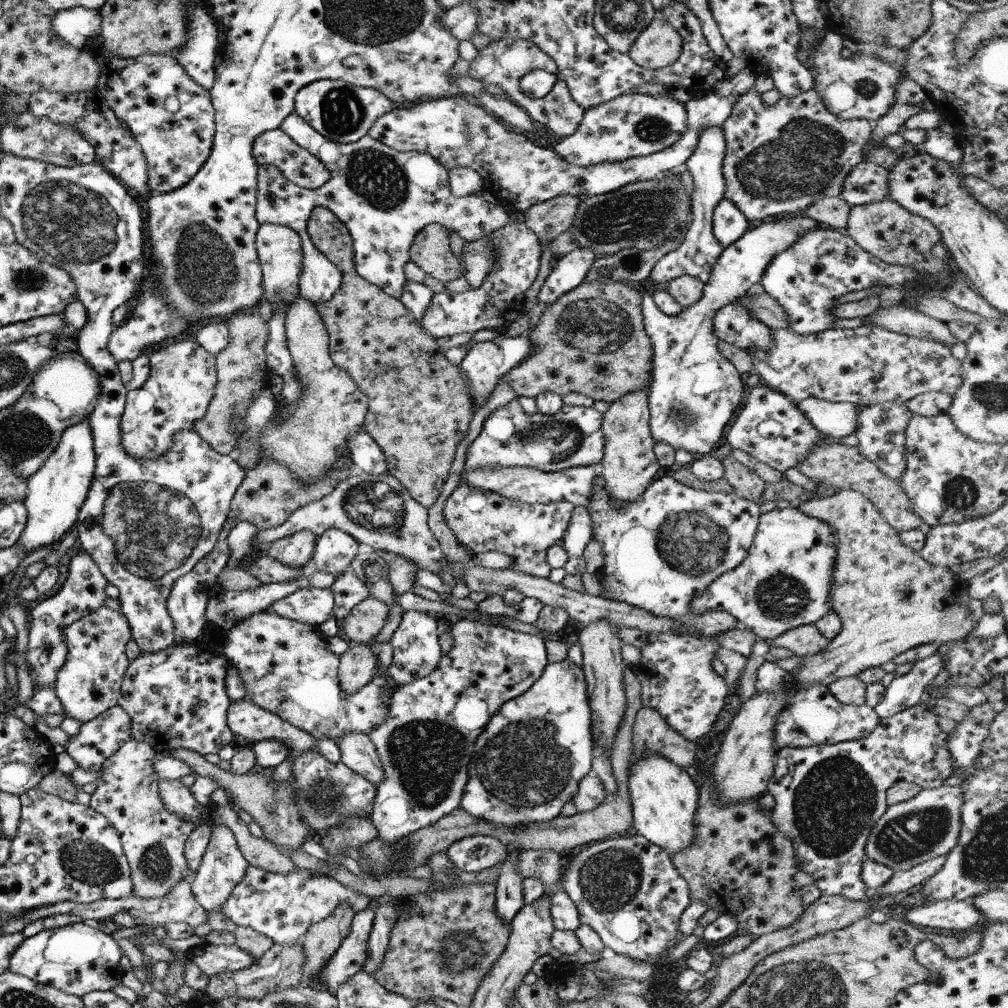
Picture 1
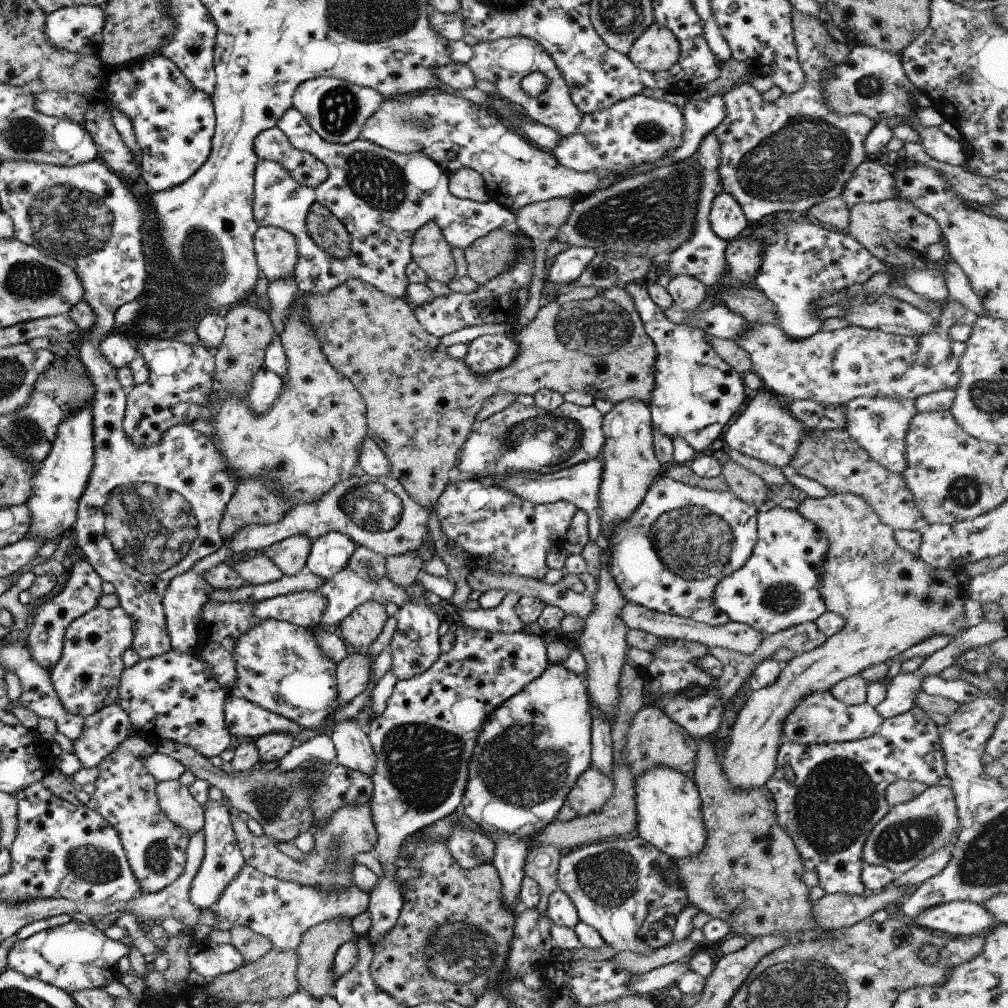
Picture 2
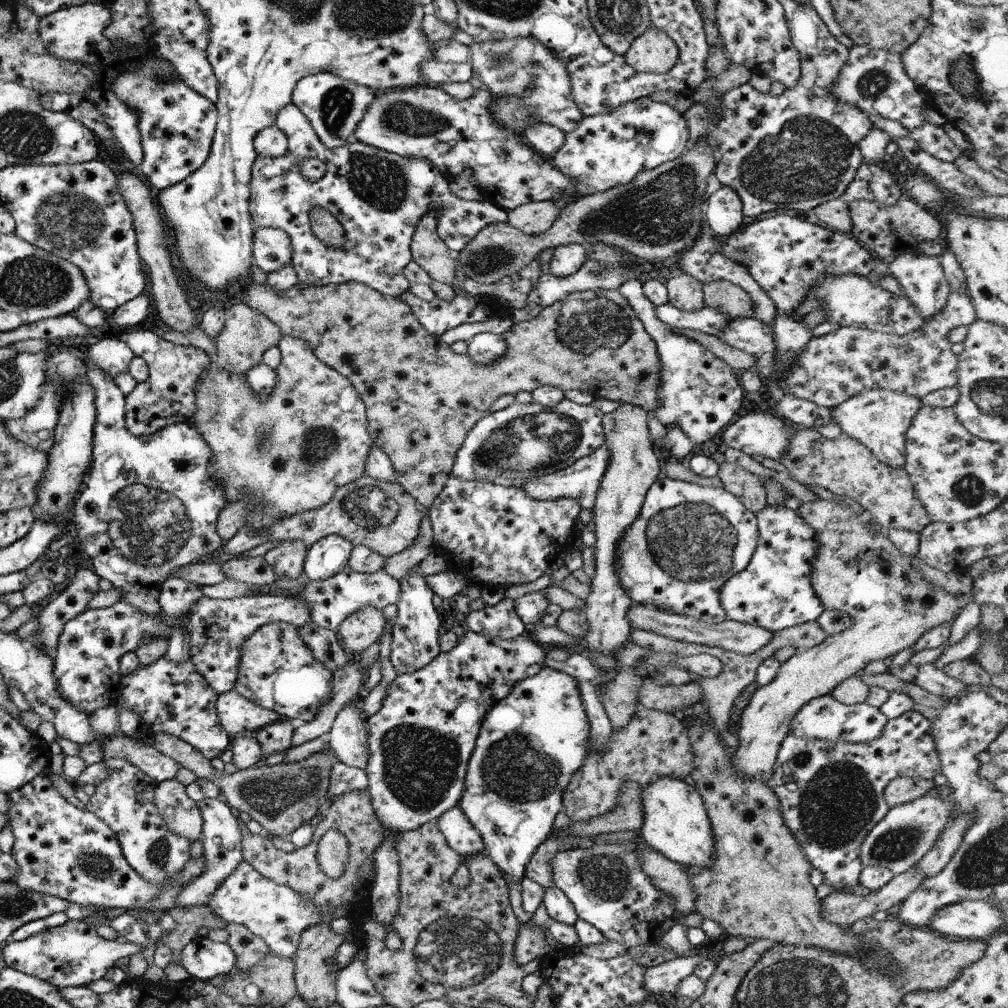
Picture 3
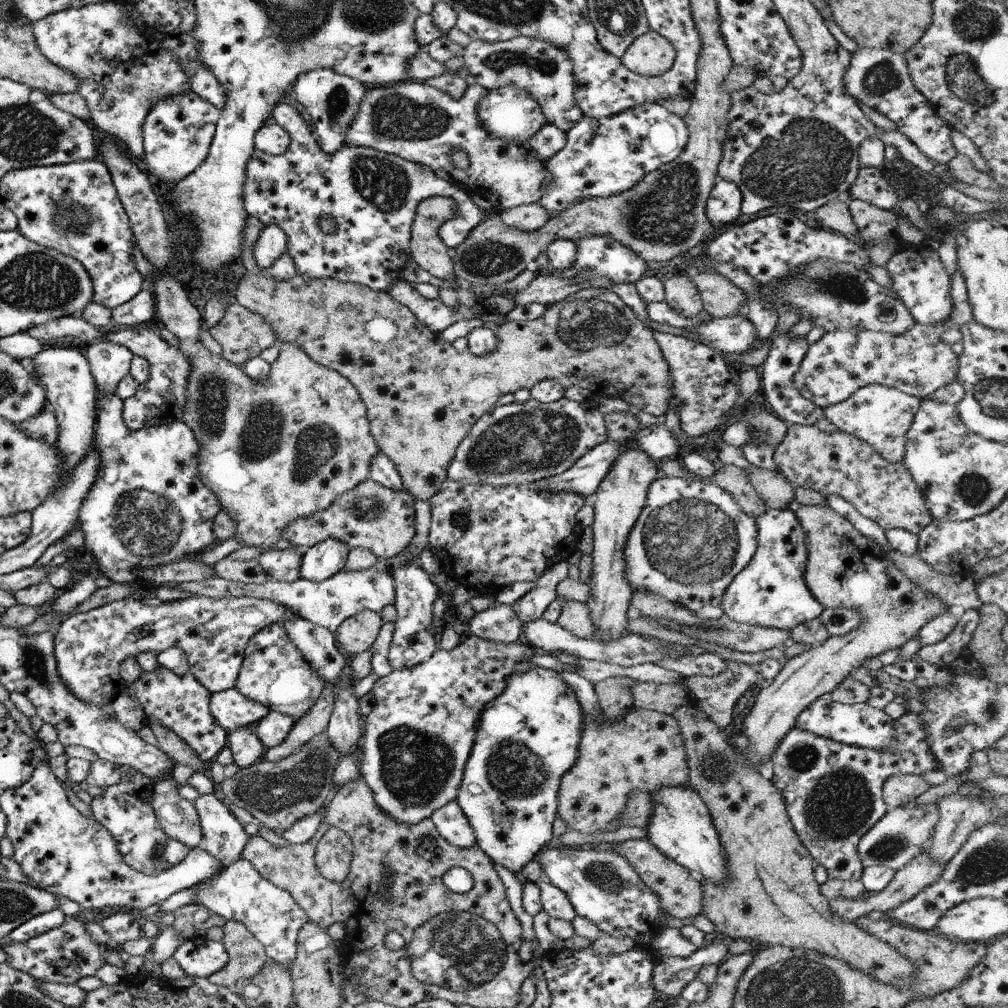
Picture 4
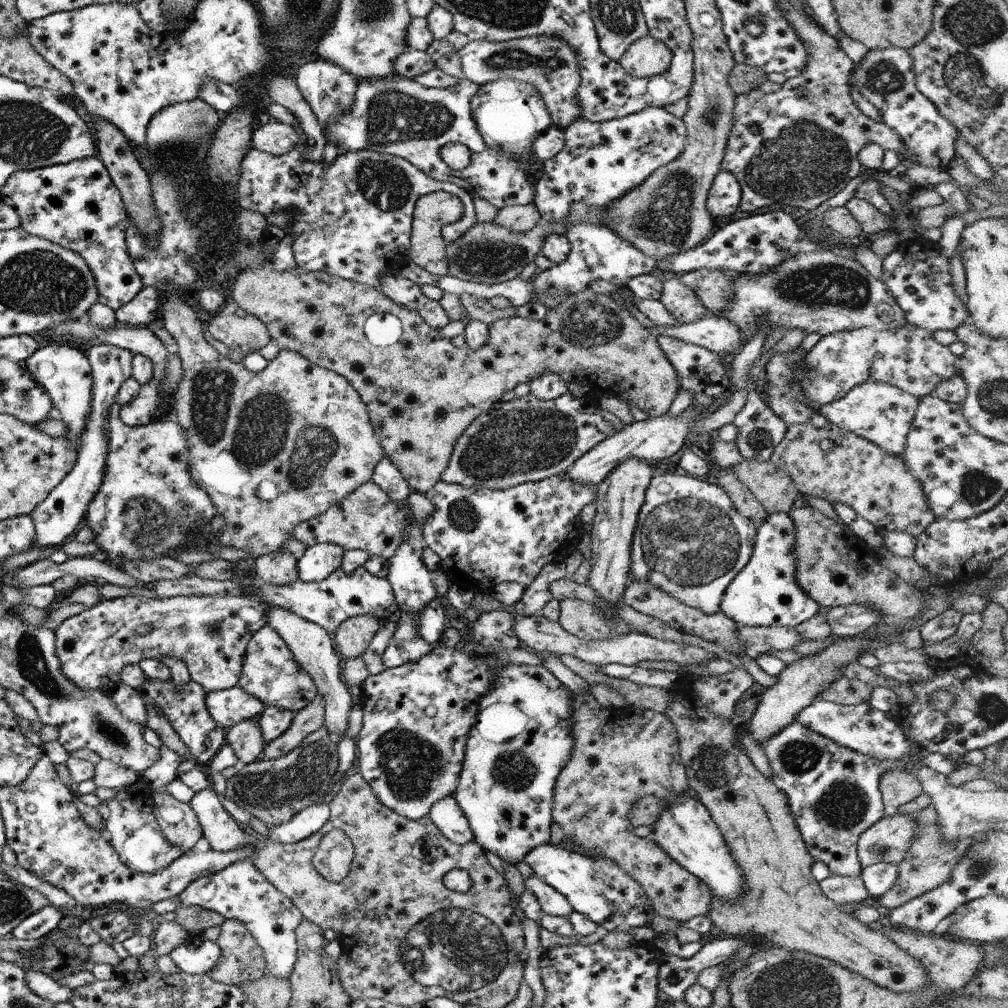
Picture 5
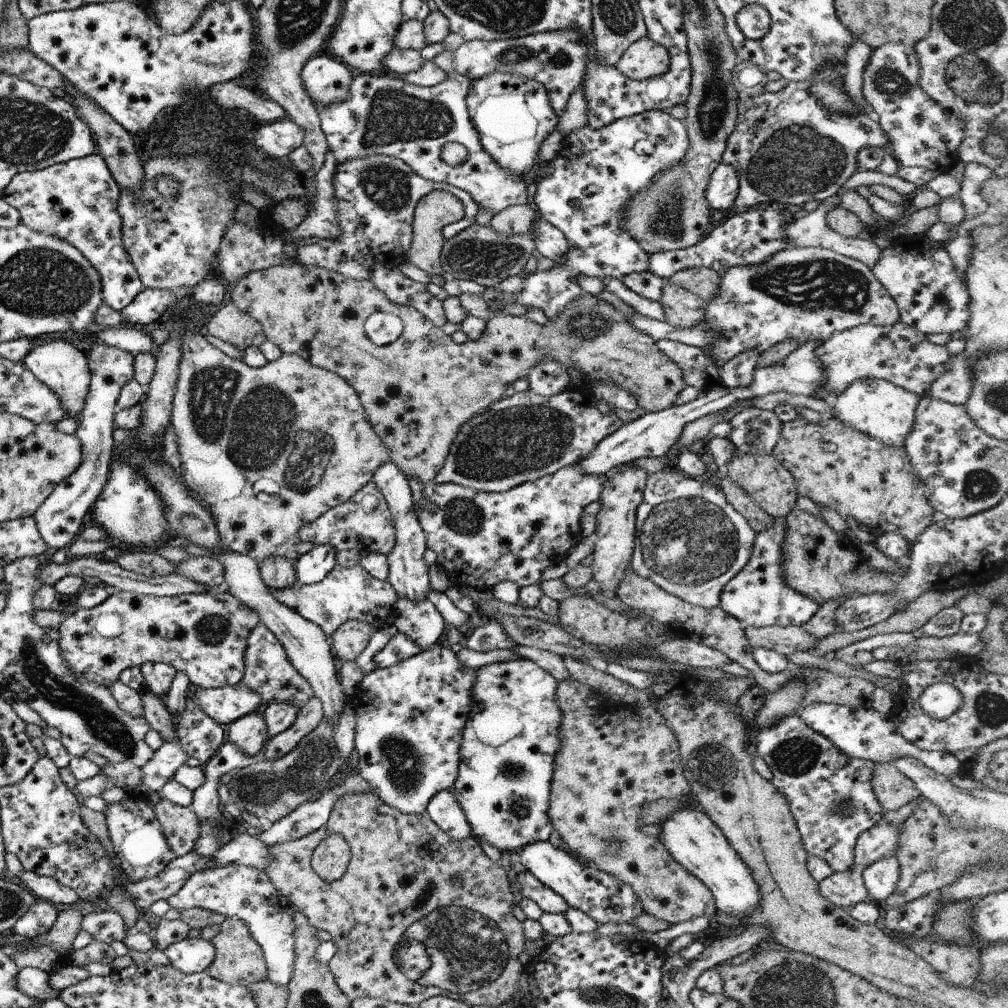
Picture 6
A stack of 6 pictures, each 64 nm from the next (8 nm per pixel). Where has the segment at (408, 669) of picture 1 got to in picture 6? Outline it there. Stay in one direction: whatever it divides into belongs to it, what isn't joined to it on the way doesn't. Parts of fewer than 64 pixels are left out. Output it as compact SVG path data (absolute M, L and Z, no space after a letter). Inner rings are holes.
M388 461L375 470L372 481L384 495L385 502L393 514L393 523L396 529L395 545L387 554L389 566L387 581L394 587L398 598L426 602L428 593L433 590L428 577L429 567L424 560L427 538L424 529L420 526L419 518L412 502L413 496L409 480L392 461ZM396 633L390 642L374 656L378 669L390 668L399 662L420 654L424 649L404 633Z

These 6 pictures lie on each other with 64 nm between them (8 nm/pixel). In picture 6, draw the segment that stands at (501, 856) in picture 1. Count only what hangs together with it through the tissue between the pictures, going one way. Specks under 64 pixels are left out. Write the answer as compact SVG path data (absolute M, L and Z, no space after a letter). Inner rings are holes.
M452 790L435 794L426 807L430 818L448 836L456 840L464 840L472 836L470 823L462 807L456 802Z

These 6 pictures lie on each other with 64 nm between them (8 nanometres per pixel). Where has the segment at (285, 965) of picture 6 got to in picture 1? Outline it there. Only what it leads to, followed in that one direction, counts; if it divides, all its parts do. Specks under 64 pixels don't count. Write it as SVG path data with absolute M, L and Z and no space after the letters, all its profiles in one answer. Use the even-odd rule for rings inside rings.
M249 865L244 878L236 884L230 898L219 911L226 914L235 925L249 927L268 936L273 944L292 946L301 942L314 924L336 912L338 904L350 906L354 914L370 906L371 899L368 896L342 886L331 877L322 874L312 876L309 872L296 867L290 874L274 874Z

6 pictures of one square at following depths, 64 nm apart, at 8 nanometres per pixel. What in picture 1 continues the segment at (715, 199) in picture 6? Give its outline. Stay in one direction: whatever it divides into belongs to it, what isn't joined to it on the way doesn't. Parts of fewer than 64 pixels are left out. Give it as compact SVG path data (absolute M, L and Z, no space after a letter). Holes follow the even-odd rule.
M723 198L713 213L713 234L722 249L735 244L752 226L727 199Z

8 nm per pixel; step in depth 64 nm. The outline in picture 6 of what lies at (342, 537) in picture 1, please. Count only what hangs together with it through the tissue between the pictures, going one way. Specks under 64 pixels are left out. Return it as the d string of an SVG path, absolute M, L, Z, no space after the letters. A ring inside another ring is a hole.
M330 544L316 545L309 552L298 556L294 562L296 582L309 585L324 580L336 566L337 550Z

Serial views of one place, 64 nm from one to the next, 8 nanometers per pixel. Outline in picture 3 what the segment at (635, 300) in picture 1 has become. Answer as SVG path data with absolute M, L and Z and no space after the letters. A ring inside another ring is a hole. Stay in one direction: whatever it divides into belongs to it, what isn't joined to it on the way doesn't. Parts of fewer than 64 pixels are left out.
M316 205L309 215L312 232L324 246L331 250L344 248L347 239L344 227L331 212ZM348 281L339 285L326 285L325 287L306 287L302 283L297 282L296 285L282 295L273 291L267 283L265 285L250 284L249 288L244 289L243 295L243 302L268 316L278 326L282 336L290 335L304 339L324 364L331 366L354 385L354 388L358 391L360 398L364 401L367 408L369 437L372 438L373 444L389 456L395 470L395 480L404 487L404 490L413 499L416 499L426 508L432 506L432 503L444 488L445 482L450 477L456 453L460 450L468 433L474 428L474 425L480 418L486 414L486 410L488 411L493 402L503 394L510 393L516 395L520 391L531 393L535 388L548 385L559 388L564 393L574 389L589 391L595 398L605 397L606 399L614 400L614 402L638 405L645 408L648 412L654 412L659 405L660 357L656 343L646 332L642 321L636 316L631 304L618 289L603 289L598 293L594 293L592 289L571 292L570 295L564 297L564 300L556 300L554 304L543 307L541 313L535 318L515 322L509 331L502 334L507 344L505 355L489 365L472 362L467 354L456 354L451 349L451 346L440 341L439 336L430 334L422 326L422 323L414 316L412 309L402 299L382 294L374 290L370 285L361 282Z

